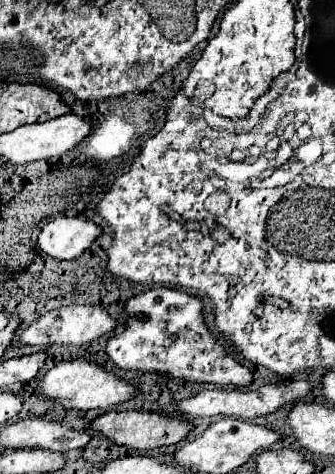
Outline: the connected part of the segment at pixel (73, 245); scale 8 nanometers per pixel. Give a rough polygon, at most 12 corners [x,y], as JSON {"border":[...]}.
{"border":[[54,217],[38,245],[56,259],[78,259],[102,235],[80,217]]}

